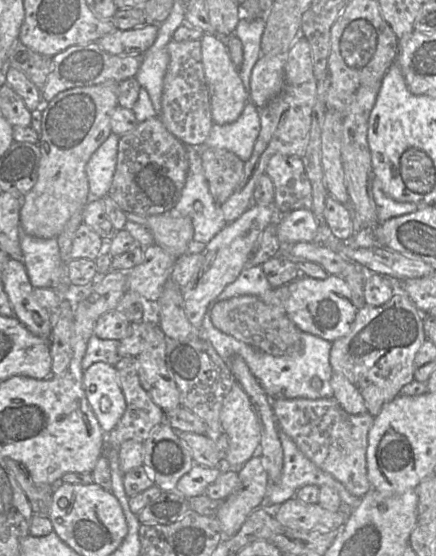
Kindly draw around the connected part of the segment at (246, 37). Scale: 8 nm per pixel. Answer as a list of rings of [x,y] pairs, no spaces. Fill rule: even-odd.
[[[242,17],[233,32],[233,35],[242,43],[243,61],[238,68],[240,78],[248,93],[250,91],[252,69],[258,59],[262,56],[261,38],[264,28],[264,18],[248,19]]]

